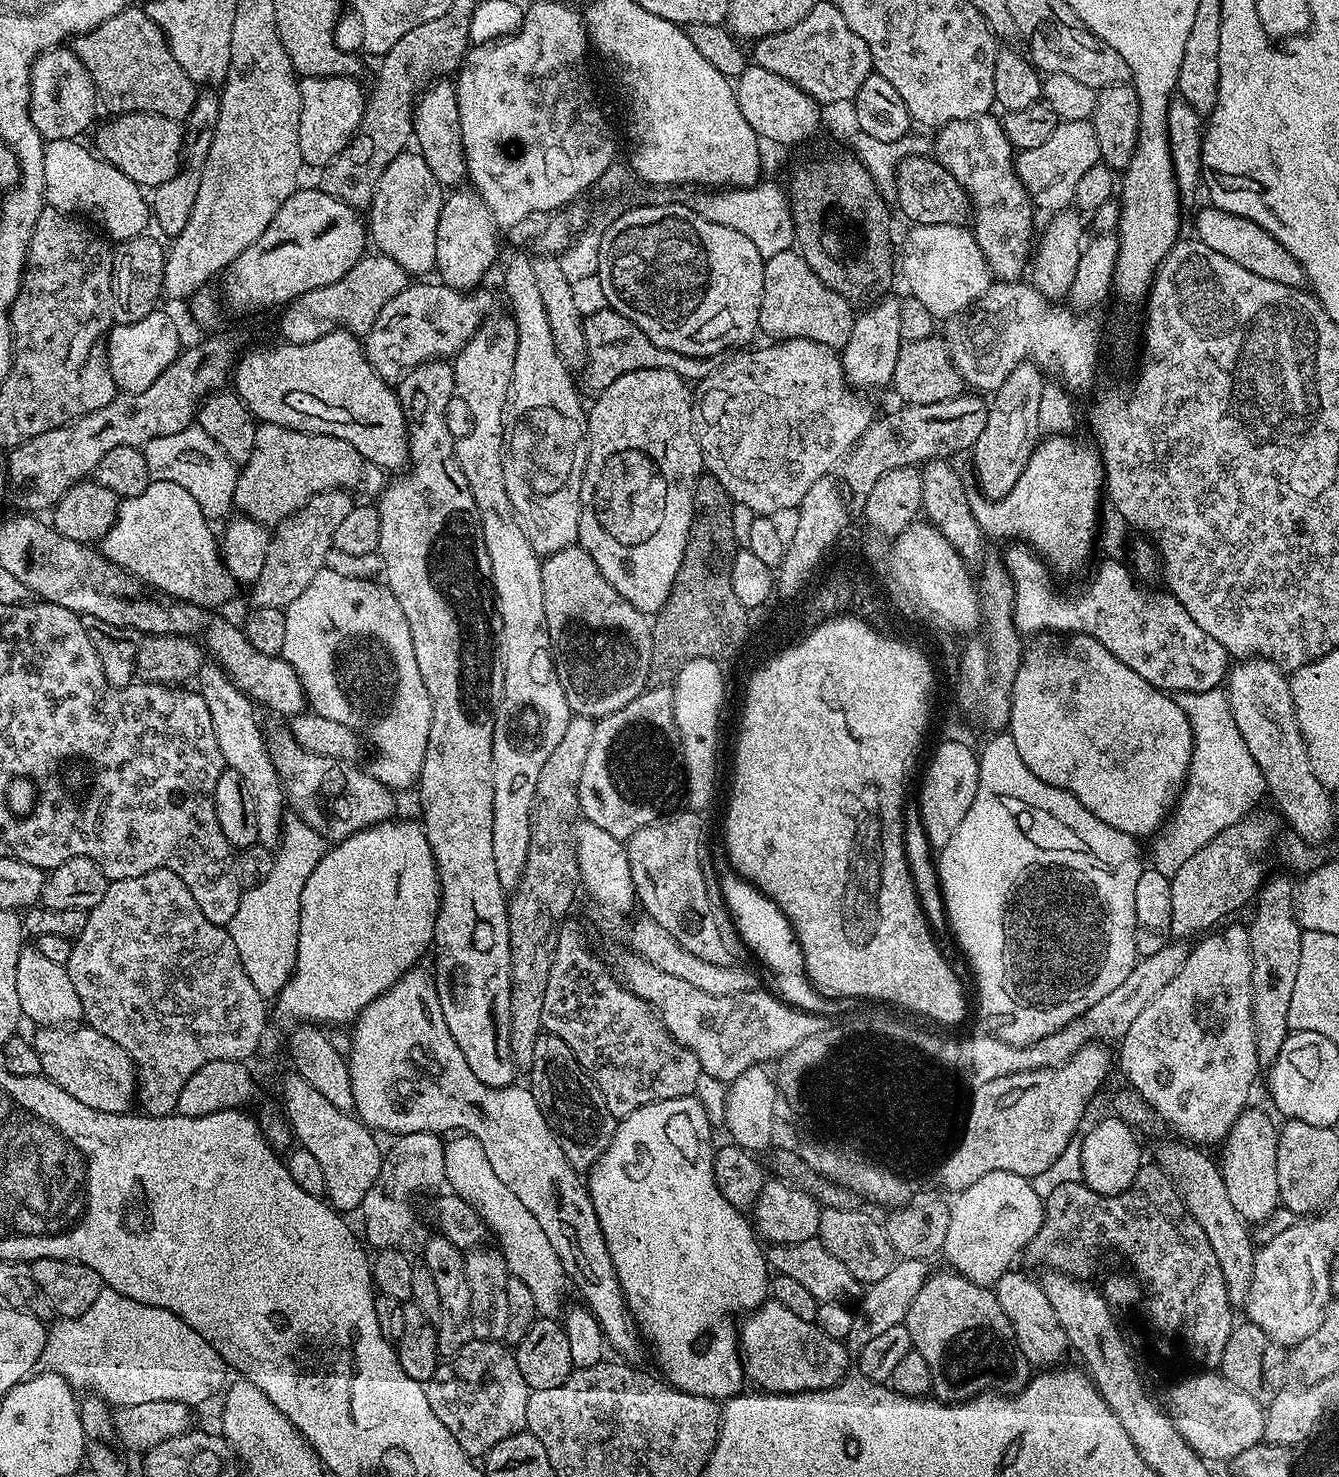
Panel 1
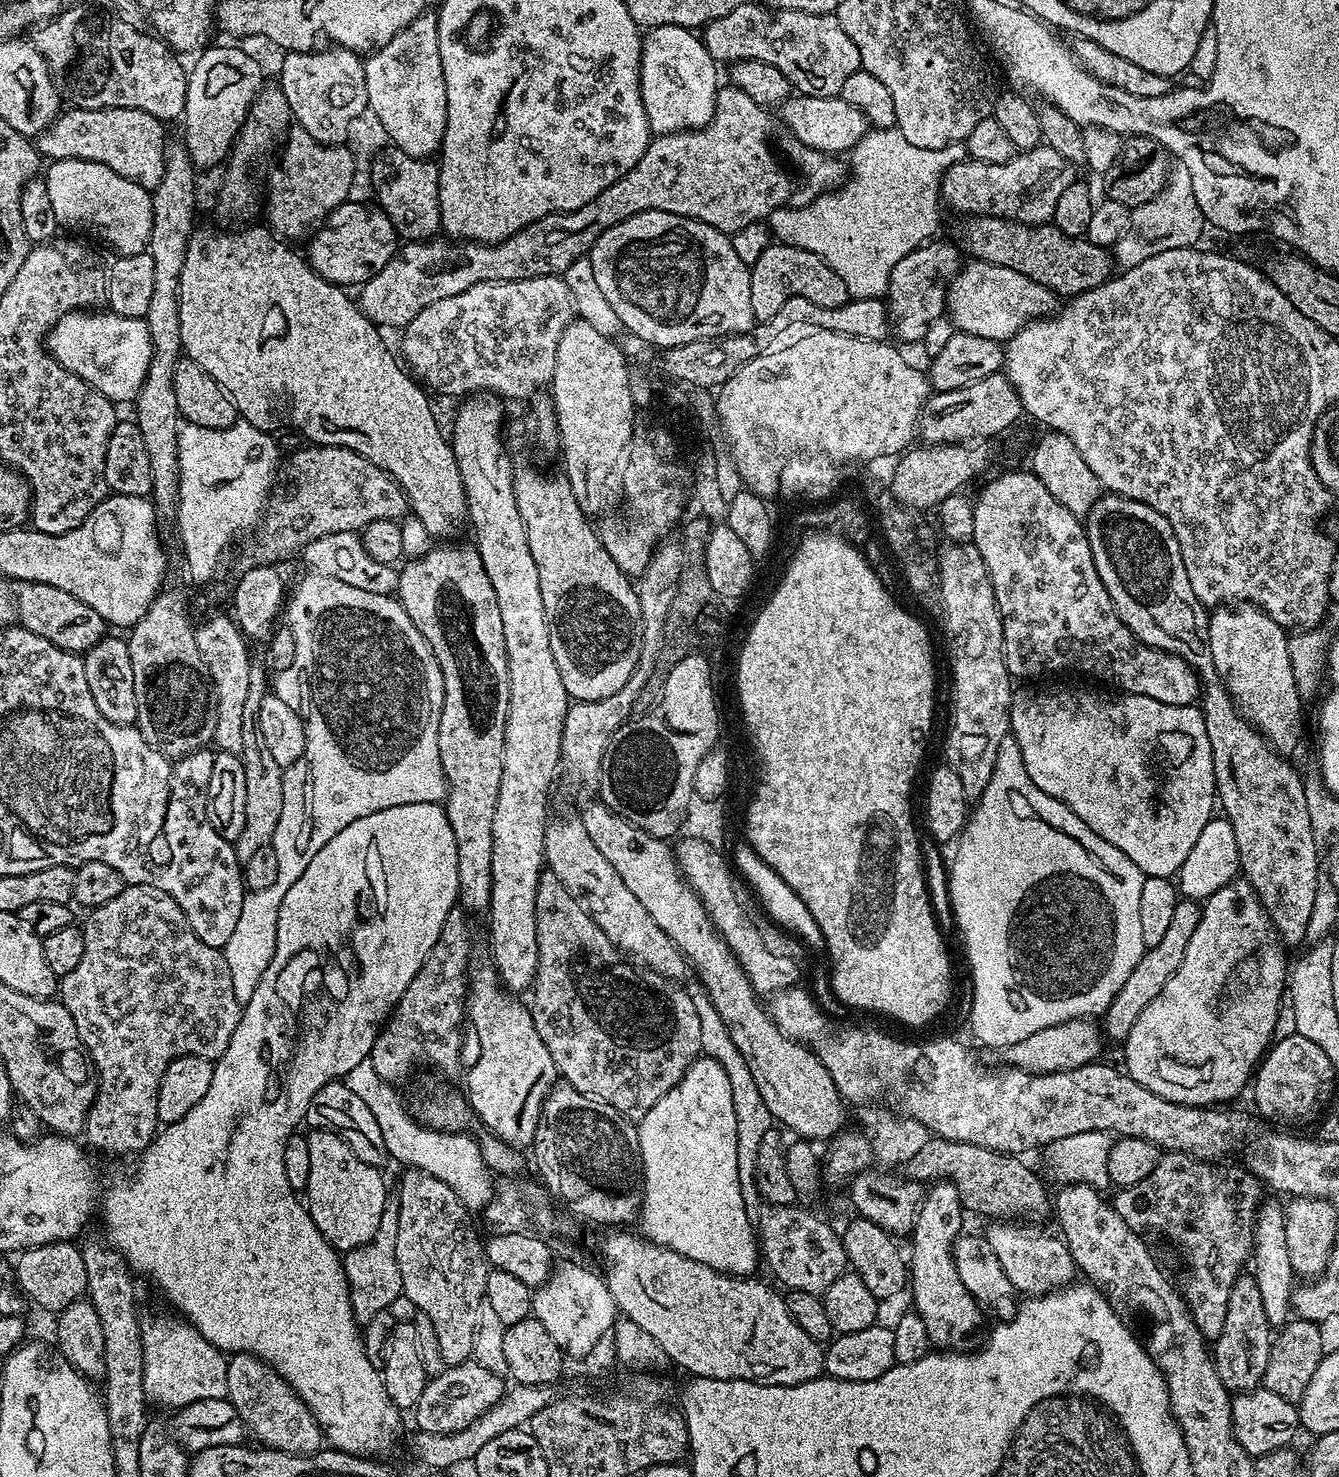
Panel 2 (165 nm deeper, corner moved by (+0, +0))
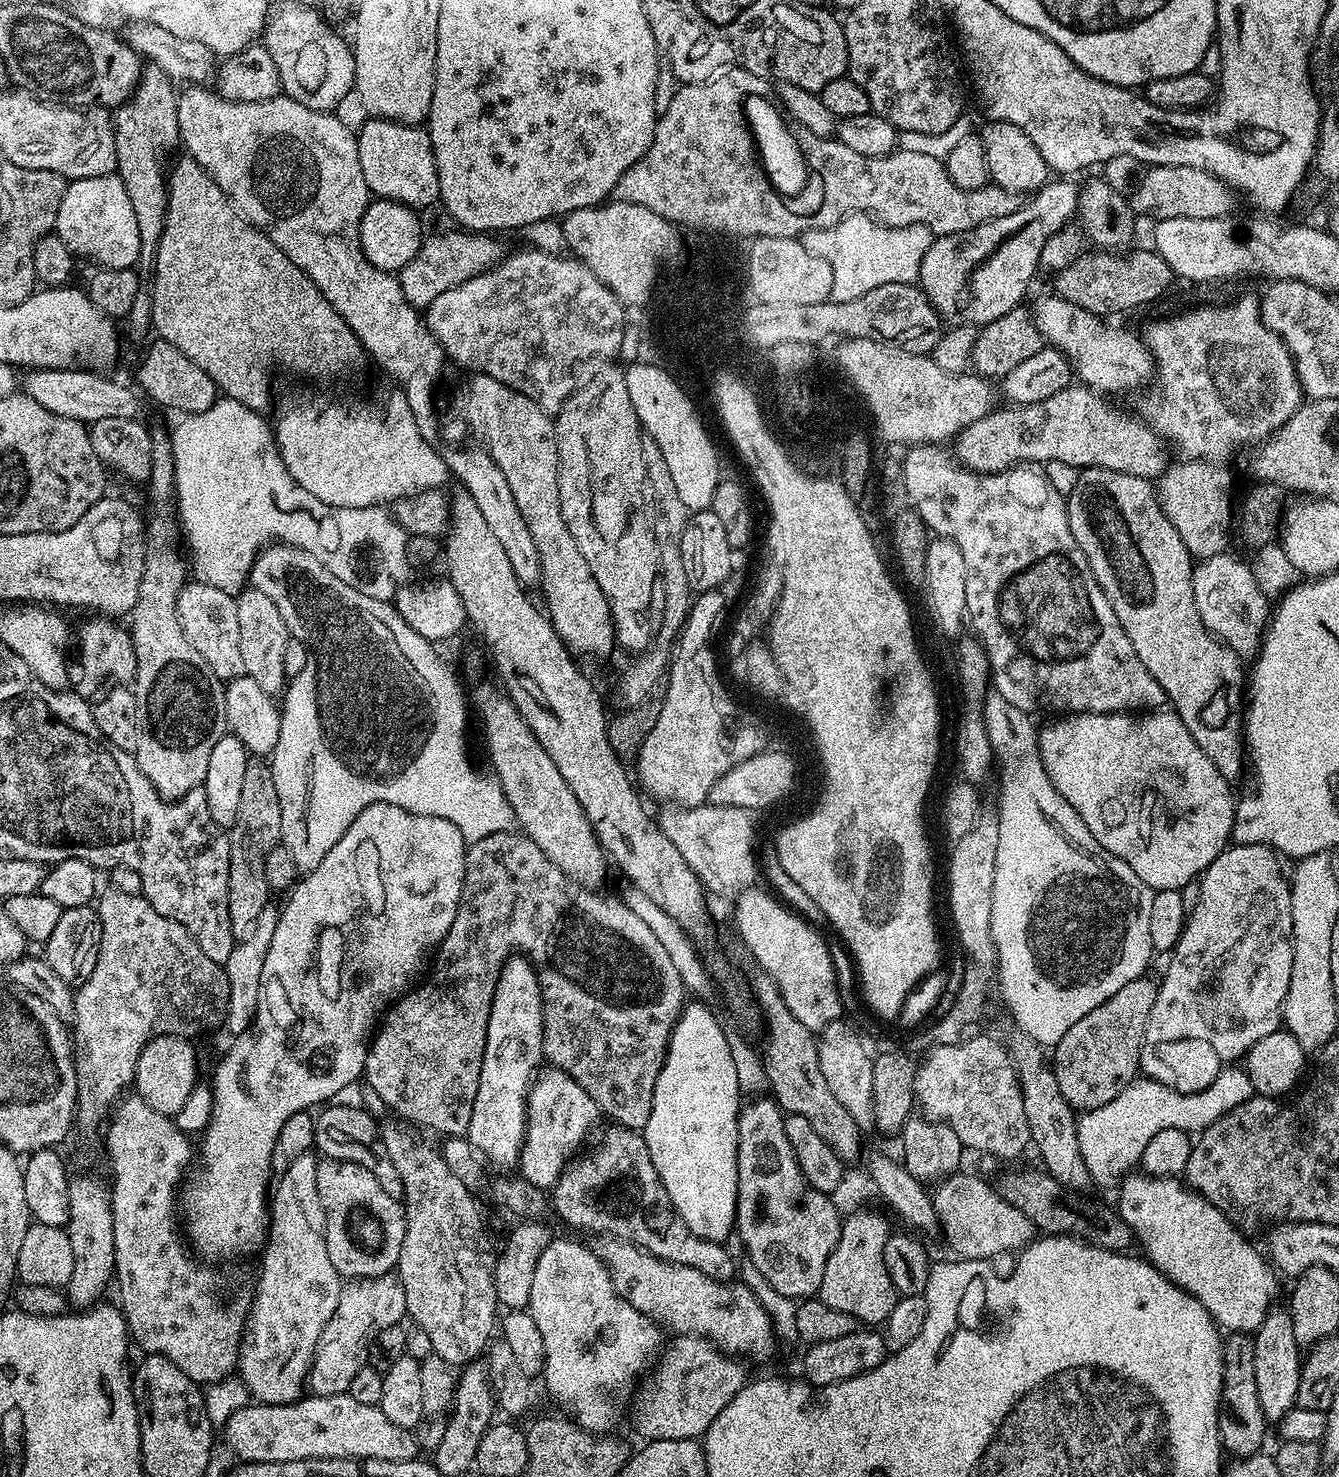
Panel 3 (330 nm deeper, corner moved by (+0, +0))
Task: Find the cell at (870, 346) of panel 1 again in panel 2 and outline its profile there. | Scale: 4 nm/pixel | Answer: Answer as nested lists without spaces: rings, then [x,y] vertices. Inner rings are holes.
[[[933,239],[929,243],[921,244],[919,248],[910,250],[910,254],[906,254],[906,258],[902,258],[902,262],[898,262],[894,270],[890,270],[886,303],[890,328],[894,336],[897,336],[897,341],[923,341],[926,326],[930,326],[934,318],[945,315],[948,299],[946,285],[960,271],[962,259],[960,260],[961,249],[955,243],[947,244],[940,239]]]

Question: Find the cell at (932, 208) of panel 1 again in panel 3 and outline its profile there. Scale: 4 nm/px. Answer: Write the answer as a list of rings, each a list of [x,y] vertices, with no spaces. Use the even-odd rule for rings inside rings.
[[[1088,250],[1078,257],[1066,270],[1055,273],[1056,288],[1055,295],[1062,300],[1069,300],[1070,303],[1085,308],[1088,312],[1093,312],[1095,316],[1108,318],[1111,312],[1128,312],[1131,308],[1140,308],[1143,304],[1152,304],[1159,296],[1164,296],[1168,292],[1168,287],[1174,283],[1174,277],[1170,266],[1154,250],[1148,252],[1125,251],[1117,254],[1115,251]]]

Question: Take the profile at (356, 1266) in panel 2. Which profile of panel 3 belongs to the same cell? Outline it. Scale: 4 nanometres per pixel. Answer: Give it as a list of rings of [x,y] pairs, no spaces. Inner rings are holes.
[[[399,1275],[375,1276],[365,1280],[349,1279],[340,1289],[338,1306],[322,1338],[318,1338],[316,1353],[308,1371],[307,1387],[314,1396],[343,1396],[351,1389],[354,1374],[366,1367],[376,1337],[408,1316],[406,1290]]]

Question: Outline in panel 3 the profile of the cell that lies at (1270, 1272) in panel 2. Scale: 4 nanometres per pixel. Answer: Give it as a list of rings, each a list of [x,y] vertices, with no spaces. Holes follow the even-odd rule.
[[[1281,1306],[1273,1307],[1271,1312],[1264,1316],[1262,1326],[1258,1326],[1254,1335],[1252,1336],[1252,1345],[1254,1346],[1254,1379],[1258,1382],[1258,1402],[1262,1408],[1262,1414],[1265,1421],[1278,1422],[1283,1416],[1288,1413],[1291,1408],[1296,1407],[1296,1395],[1298,1394],[1298,1382],[1300,1381],[1300,1366],[1302,1363],[1302,1346],[1297,1343],[1294,1338],[1294,1326],[1292,1325],[1292,1314],[1287,1307],[1280,1308]]]

